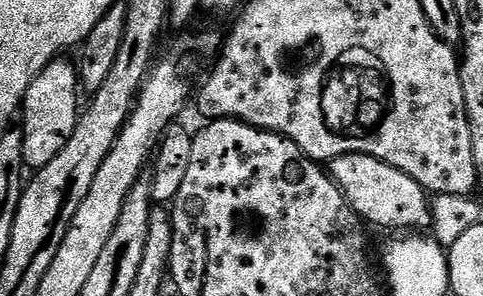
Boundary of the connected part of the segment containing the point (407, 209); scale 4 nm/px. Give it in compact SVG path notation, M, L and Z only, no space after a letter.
M340 155L331 160L330 174L342 189L348 204L360 214L365 224L372 226L373 223L376 227L401 227L404 233L424 233L431 228L432 205L429 192L425 191L424 186L418 181L414 181L414 177L402 173L397 167L369 155Z

